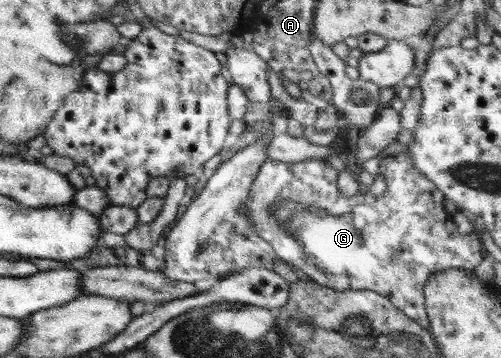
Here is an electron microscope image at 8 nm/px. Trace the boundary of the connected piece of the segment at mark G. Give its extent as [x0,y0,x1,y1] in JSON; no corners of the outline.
[241,152,483,328]

